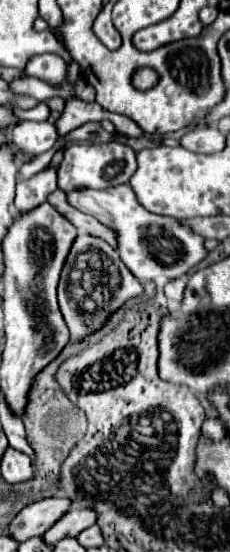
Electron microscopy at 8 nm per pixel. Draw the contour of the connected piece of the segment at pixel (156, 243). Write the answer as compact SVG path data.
M126 184L106 188L106 190L90 190L90 188L72 190L72 192L66 192L66 198L68 198L68 204L74 206L76 210L84 214L92 214L102 224L108 224L118 232L120 258L126 264L126 268L136 278L140 278L140 282L146 282L146 280L160 282L160 280L180 278L206 256L202 238L194 236L188 228L182 228L180 220L146 212L138 204L132 188Z

